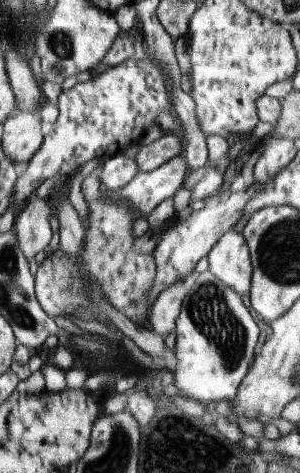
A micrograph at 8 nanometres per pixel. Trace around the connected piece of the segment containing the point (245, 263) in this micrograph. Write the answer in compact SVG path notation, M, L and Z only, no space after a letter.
M234 226L210 249L209 270L240 296L251 290L252 260L249 248L244 235L237 232Z

